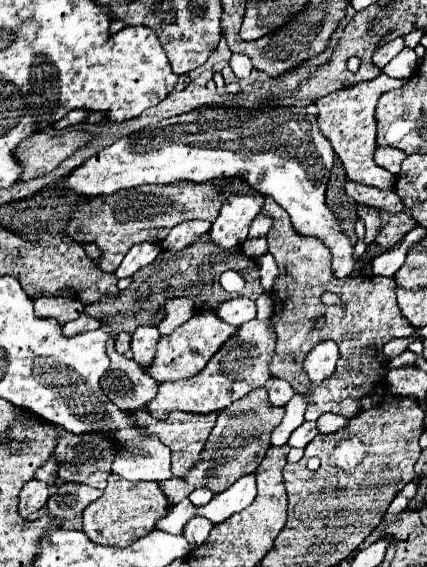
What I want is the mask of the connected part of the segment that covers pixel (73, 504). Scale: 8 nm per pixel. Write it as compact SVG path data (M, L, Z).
M61 483L57 491L47 501L47 511L59 521L73 519L83 513L83 509L101 497L103 491L95 487L87 487L81 483Z

